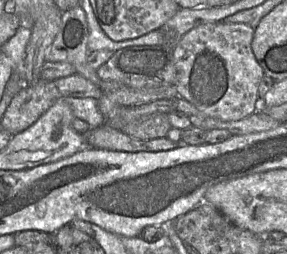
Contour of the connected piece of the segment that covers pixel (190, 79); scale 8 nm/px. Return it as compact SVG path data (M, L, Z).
M224 21L204 23L184 34L172 52L174 87L179 96L205 115L223 121L237 121L254 113L261 103L258 85L264 71L251 48L253 36L250 25Z

